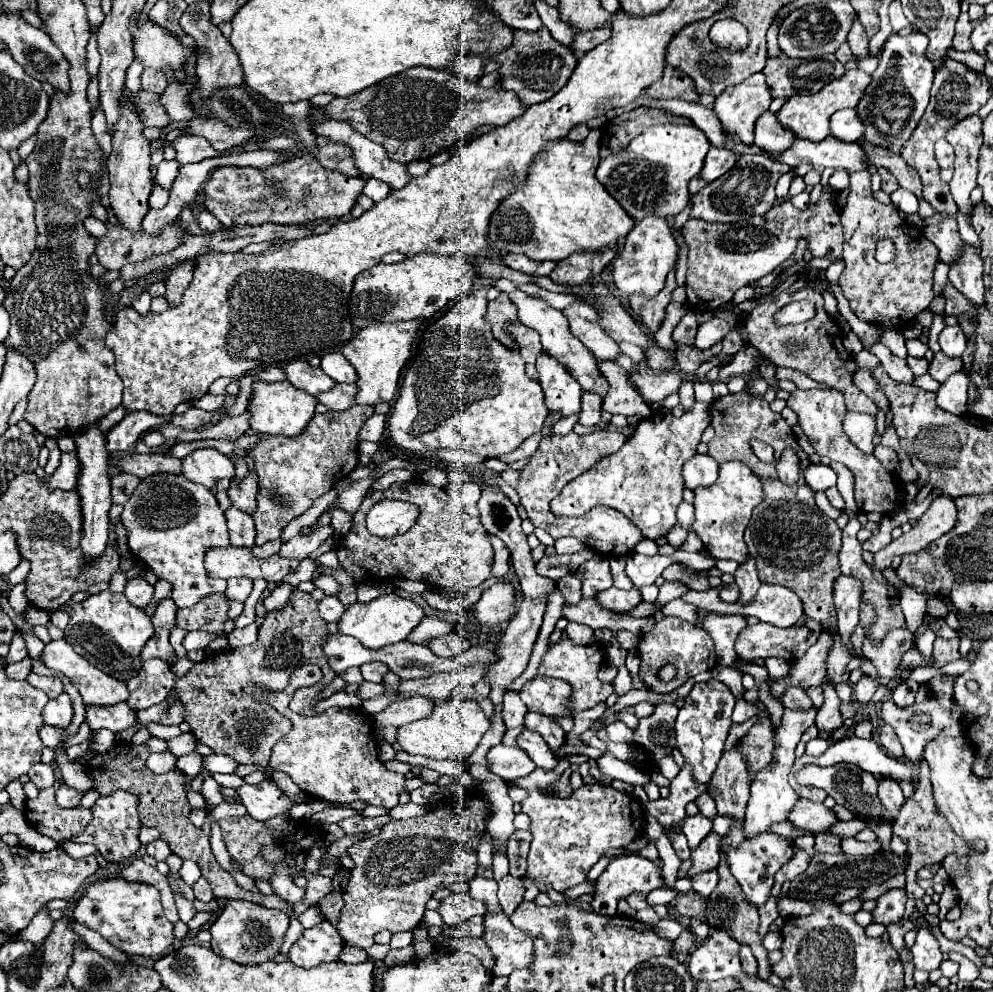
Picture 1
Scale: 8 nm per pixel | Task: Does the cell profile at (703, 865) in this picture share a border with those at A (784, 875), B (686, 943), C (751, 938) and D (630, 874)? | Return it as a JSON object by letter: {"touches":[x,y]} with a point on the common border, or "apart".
{"A":"apart","B":"apart","C":{"touches":[719,859]},"D":"apart"}

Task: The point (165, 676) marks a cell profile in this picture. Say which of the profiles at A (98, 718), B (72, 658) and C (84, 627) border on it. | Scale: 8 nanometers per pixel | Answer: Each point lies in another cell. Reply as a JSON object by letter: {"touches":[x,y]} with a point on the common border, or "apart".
{"A":{"touches":[129,706]},"B":{"touches":[127,691]},"C":{"touches":[136,673]}}

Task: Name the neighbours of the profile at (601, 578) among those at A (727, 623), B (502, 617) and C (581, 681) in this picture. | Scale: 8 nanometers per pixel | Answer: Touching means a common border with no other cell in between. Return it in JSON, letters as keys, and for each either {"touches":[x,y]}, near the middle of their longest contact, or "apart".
{"A":"apart","B":"apart","C":"apart"}

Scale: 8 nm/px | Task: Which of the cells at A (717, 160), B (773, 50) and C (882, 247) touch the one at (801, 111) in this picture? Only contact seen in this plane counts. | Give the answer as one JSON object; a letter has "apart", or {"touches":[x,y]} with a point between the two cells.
{"A":"apart","B":"apart","C":"apart"}

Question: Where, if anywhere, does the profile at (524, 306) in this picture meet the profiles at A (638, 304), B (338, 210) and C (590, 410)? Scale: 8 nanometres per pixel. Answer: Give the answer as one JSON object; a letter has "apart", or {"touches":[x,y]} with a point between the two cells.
{"A":"apart","B":"apart","C":{"touches":[594,392]}}

